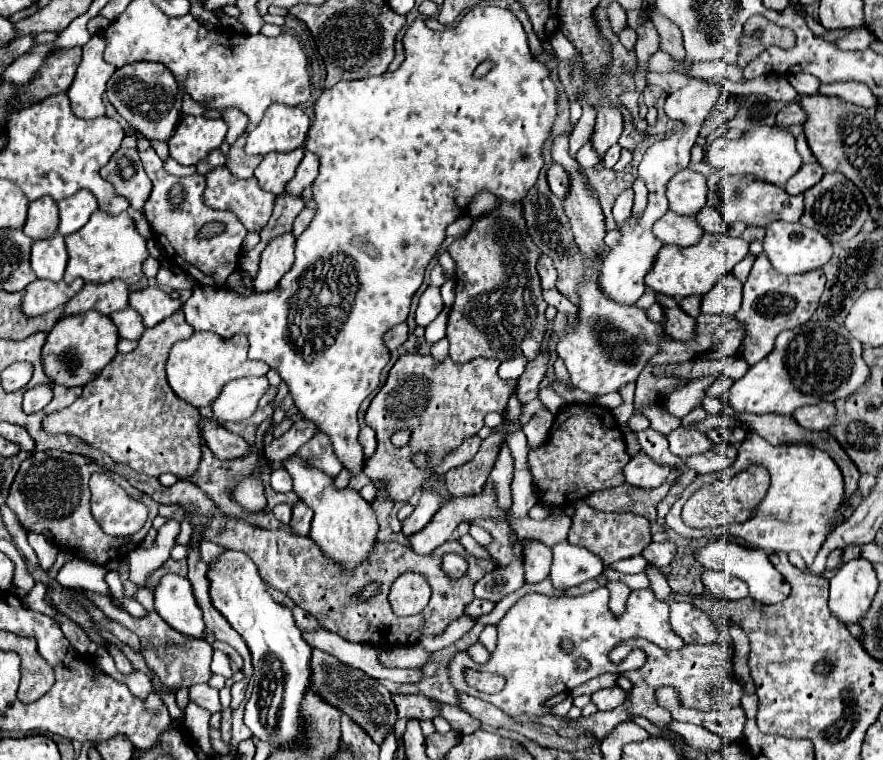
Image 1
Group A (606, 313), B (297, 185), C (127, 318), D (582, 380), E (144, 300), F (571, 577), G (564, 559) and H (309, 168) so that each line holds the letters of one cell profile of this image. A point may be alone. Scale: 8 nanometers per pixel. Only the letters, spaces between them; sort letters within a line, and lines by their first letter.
A D
B H
C
E
F G

